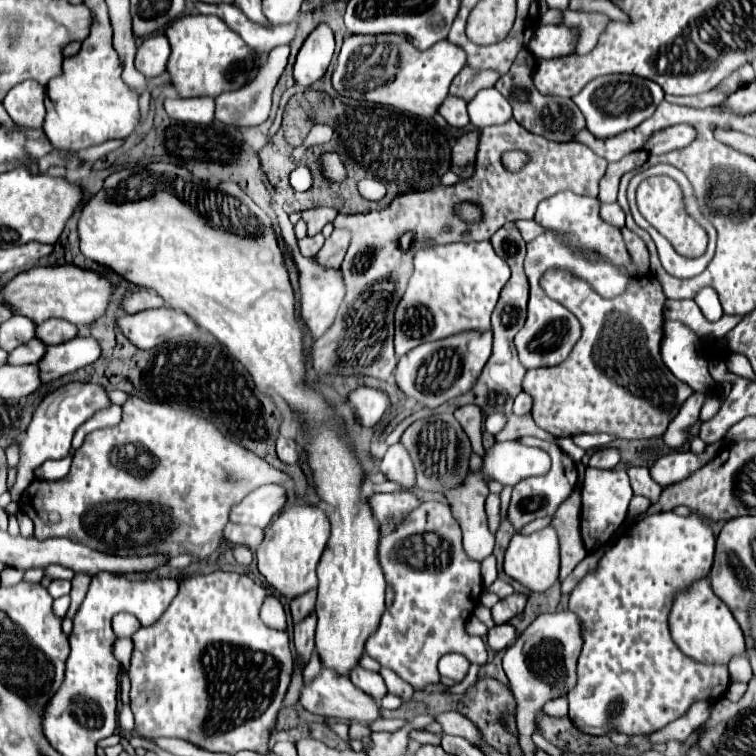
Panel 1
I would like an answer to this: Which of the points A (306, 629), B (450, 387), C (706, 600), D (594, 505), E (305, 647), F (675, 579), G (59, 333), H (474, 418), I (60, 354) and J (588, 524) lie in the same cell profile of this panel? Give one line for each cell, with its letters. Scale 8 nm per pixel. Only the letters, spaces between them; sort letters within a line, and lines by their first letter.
A E
B
C
D J
F
G
H
I

